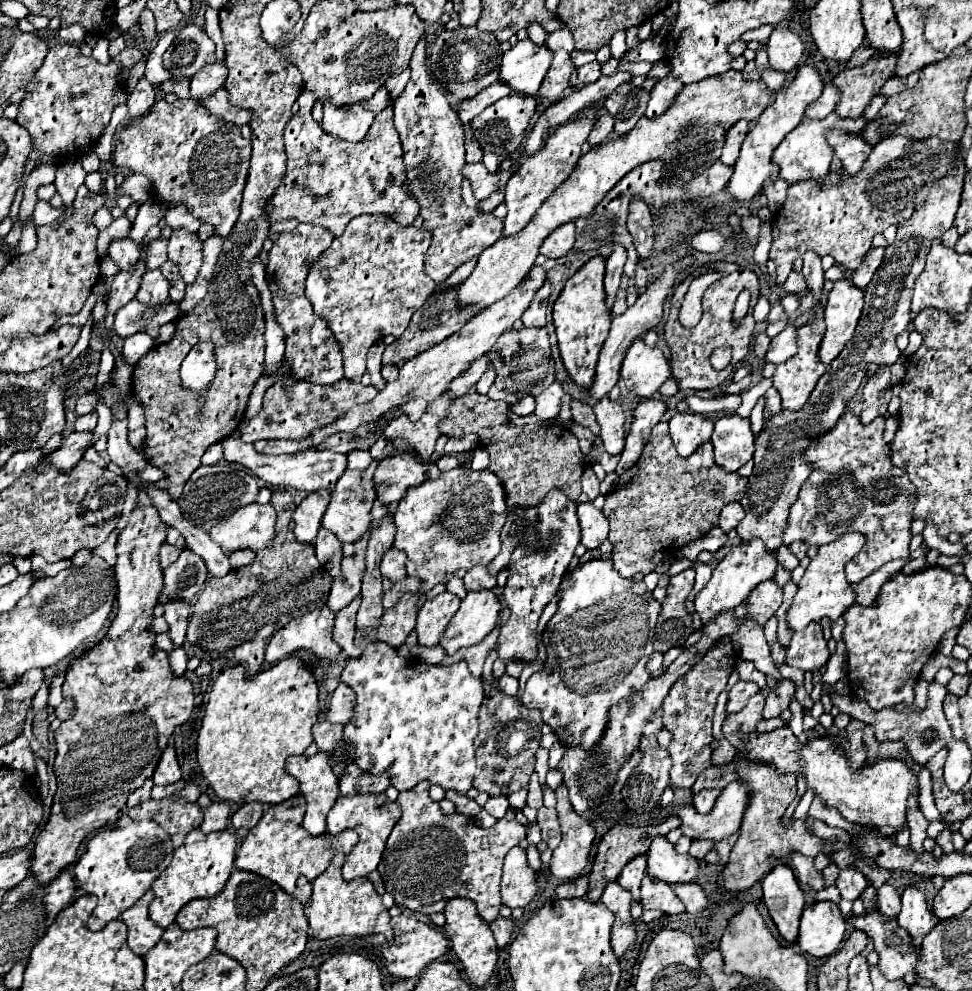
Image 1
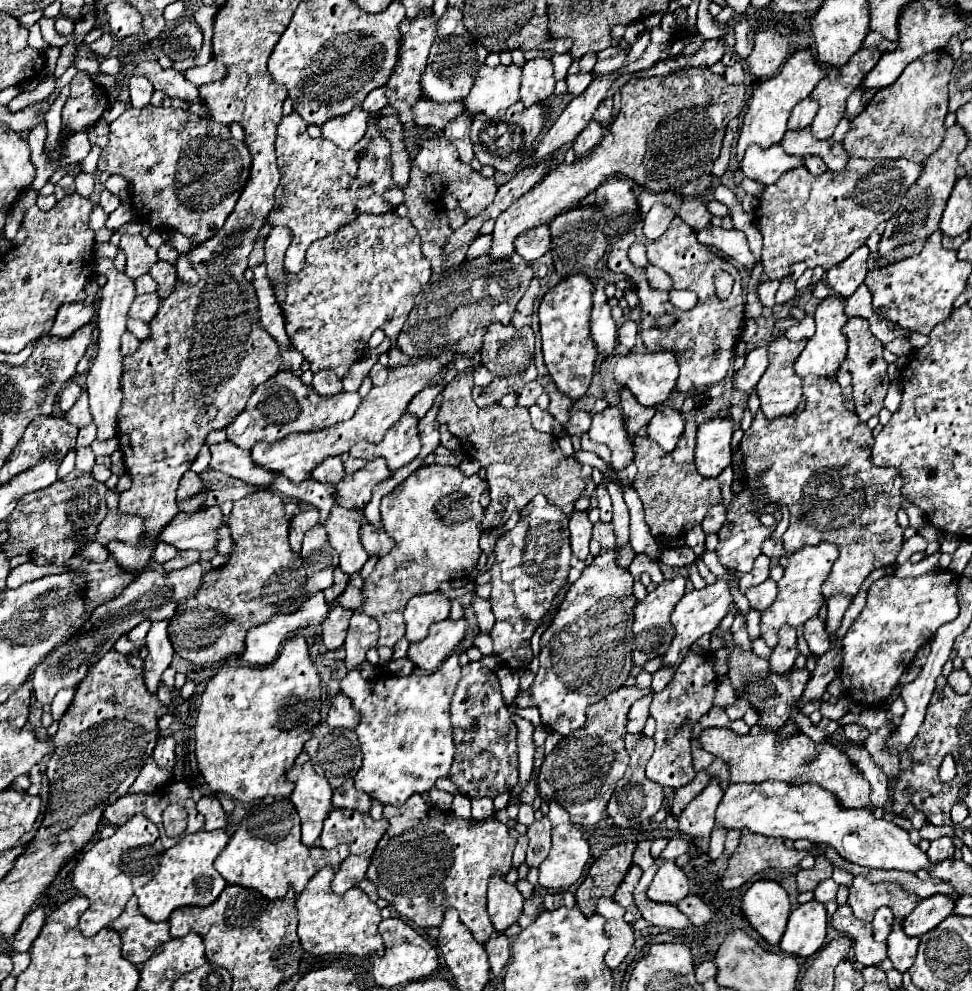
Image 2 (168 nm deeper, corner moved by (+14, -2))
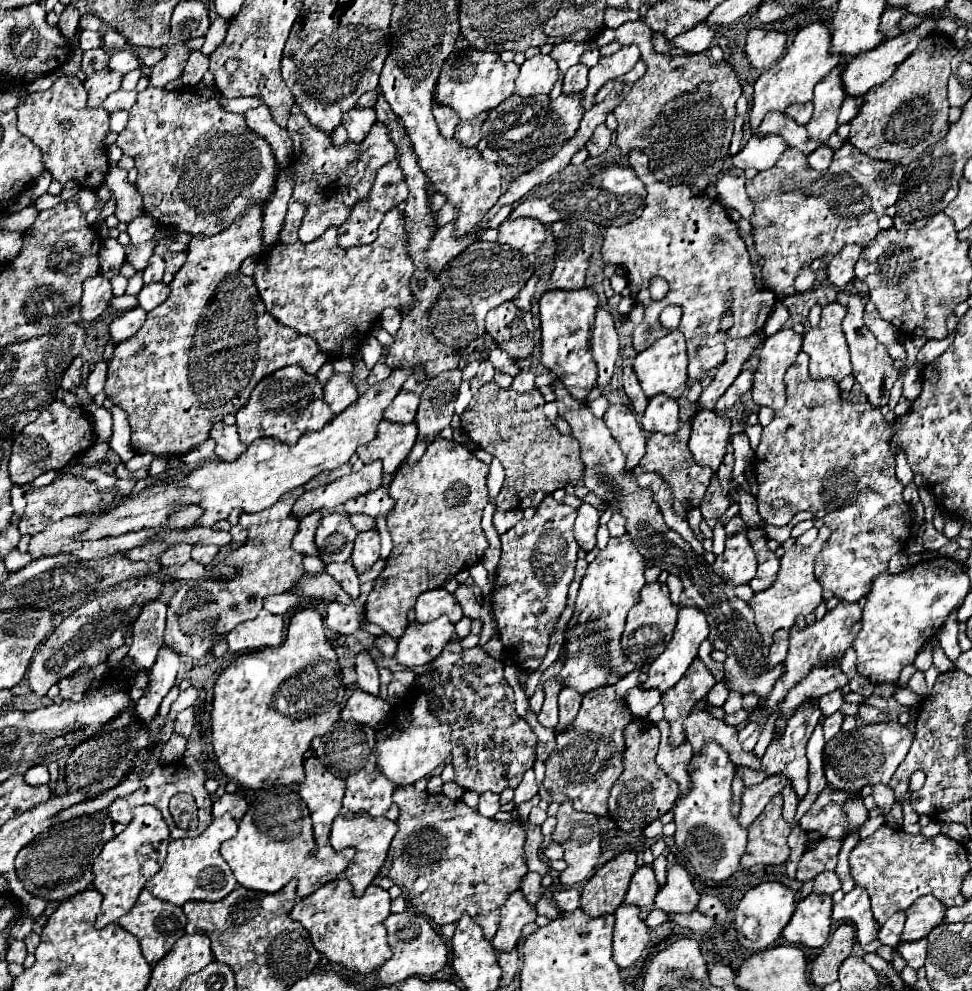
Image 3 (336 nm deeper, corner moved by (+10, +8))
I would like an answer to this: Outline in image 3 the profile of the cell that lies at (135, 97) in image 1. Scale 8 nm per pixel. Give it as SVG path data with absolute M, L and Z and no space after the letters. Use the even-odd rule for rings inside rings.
M177 42L177 46L173 46L171 50L167 50L167 56L163 58L163 62L155 64L149 72L149 86L153 88L165 88L167 82L179 78L179 74L185 68L189 54L185 52L185 44Z

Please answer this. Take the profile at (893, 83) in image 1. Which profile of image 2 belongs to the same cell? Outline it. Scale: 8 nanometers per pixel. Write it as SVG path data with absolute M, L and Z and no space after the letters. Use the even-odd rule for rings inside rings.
M857 88L849 98L847 98L847 110L845 110L845 118L847 120L853 120L869 102L871 98L875 96L875 90L863 90L863 88Z

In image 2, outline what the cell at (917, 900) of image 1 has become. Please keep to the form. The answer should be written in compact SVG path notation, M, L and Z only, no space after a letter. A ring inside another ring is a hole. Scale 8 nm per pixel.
M895 920L895 926L887 938L887 956L891 958L895 970L899 970L901 974L907 972L913 966L913 960L917 956L917 946L919 946L919 938L911 938L903 932L901 920Z

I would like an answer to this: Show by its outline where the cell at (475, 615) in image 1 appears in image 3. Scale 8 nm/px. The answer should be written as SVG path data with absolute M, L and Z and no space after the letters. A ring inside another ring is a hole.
M441 616L429 624L411 622L399 638L395 660L407 668L431 664L455 636L455 624L449 618Z

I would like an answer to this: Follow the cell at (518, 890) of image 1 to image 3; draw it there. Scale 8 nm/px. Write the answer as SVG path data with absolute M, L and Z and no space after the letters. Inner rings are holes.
M521 890L509 894L499 910L499 930L491 942L495 950L513 950L513 946L521 940L521 928L533 922L535 916L537 910L527 902Z

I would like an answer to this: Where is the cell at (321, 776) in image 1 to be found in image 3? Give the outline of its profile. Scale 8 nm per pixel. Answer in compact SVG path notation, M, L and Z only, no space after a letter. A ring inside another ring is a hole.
M315 756L305 760L305 782L299 786L299 796L305 800L311 820L315 842L329 844L329 826L341 810L345 794L345 780L333 776Z

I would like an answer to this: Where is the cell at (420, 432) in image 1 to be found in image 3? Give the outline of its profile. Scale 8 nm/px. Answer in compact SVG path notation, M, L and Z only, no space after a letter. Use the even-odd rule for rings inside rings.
M383 420L377 432L377 438L365 446L359 446L357 454L365 464L373 460L381 460L383 474L391 476L397 472L397 468L403 464L403 460L411 452L415 440L417 440L415 422L401 424L401 422Z

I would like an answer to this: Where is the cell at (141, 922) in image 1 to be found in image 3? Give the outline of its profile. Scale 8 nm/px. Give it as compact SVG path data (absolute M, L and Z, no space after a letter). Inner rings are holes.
M143 888L139 898L137 898L137 902L135 902L135 906L125 916L119 918L119 924L139 940L143 958L149 964L155 964L157 960L161 960L169 952L173 942L185 934L187 918L183 914L181 906L173 906L169 902L161 902L159 898L153 898L153 894L149 894L149 890Z

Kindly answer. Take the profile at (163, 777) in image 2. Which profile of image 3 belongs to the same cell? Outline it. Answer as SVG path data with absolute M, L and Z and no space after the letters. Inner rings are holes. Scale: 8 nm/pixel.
M173 734L173 736L169 738L169 742L165 744L165 748L163 748L161 764L173 764L173 762L181 760L181 756L183 756L183 752L185 752L185 744L187 744L185 738Z

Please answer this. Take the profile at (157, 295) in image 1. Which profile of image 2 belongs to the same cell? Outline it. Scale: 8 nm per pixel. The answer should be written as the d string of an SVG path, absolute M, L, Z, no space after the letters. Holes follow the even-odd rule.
M149 274L139 276L135 280L135 286L137 286L137 294L145 294L145 292L155 292L157 290L157 282Z

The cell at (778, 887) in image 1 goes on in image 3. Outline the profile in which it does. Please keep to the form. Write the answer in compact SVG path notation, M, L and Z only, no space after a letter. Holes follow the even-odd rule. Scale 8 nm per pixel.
M761 882L755 888L747 890L745 896L743 896L743 900L739 902L737 912L735 912L735 926L737 926L737 930L741 930L741 924L745 922L745 918L755 918L759 922L759 926L757 926L759 938L755 942L749 942L747 940L745 944L749 948L753 948L753 950L761 950L761 948L771 946L779 938L781 930L791 920L793 910L795 910L795 892L791 888L783 886L781 882Z

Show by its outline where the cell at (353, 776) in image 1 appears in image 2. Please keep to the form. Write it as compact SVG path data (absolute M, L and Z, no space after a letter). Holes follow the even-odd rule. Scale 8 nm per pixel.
M351 778L335 790L333 806L335 808L351 808L351 810L359 810L361 814L369 814L371 812L371 798L365 792L357 790L353 786L353 778Z

